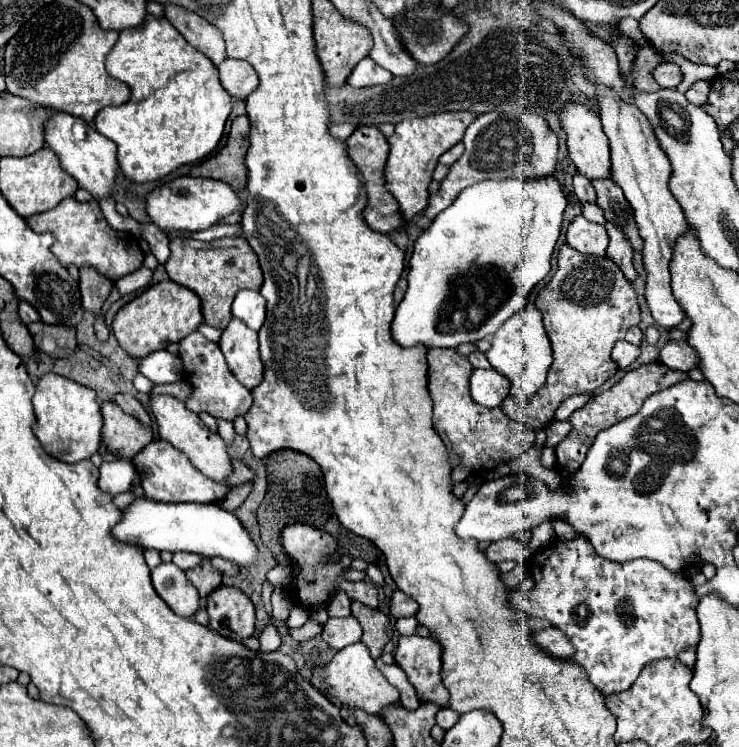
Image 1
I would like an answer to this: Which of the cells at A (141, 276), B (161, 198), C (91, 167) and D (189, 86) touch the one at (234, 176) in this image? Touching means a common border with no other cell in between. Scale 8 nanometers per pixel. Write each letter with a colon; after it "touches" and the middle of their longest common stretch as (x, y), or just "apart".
A: apart
B: touches (219, 180)
C: apart
D: touches (204, 158)

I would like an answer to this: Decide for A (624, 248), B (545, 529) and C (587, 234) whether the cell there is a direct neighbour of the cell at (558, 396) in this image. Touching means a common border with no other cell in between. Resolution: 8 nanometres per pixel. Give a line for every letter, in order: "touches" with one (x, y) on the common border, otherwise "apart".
A: touches (619, 267)
B: apart
C: touches (582, 252)

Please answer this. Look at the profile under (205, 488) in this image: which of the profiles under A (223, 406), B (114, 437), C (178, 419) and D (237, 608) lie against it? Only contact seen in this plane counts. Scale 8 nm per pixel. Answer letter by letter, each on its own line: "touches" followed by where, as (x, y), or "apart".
A: apart
B: touches (142, 449)
C: touches (195, 467)
D: apart

